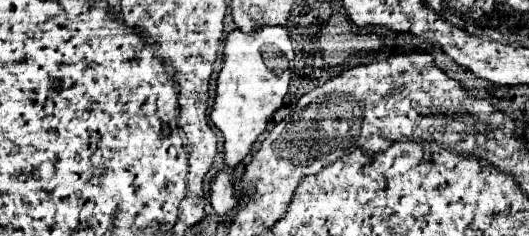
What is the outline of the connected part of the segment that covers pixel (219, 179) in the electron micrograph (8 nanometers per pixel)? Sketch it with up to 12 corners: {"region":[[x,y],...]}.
{"region":[[284,26],[234,28],[224,42],[212,122],[224,170],[212,208],[236,206],[230,172],[288,92]]}

